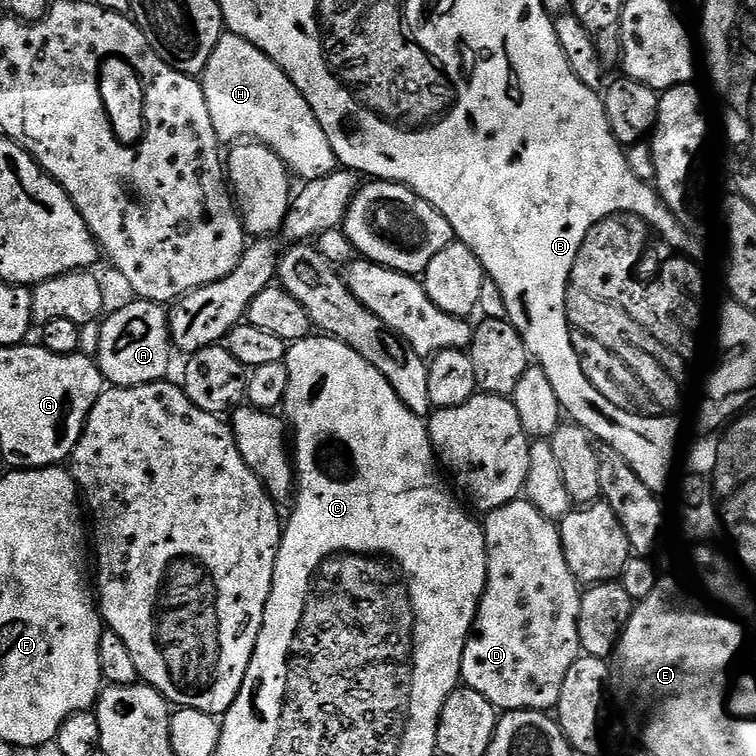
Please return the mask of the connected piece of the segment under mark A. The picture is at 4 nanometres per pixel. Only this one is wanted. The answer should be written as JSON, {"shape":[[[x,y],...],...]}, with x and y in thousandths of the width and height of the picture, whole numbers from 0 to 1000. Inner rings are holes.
{"shape":[[[180,394],[176,398],[176,402],[169,402],[155,413],[144,411],[136,419],[131,430],[132,444],[124,454],[127,483],[139,504],[156,513],[181,513],[189,508],[205,508],[216,504],[221,499],[217,496],[222,492],[224,414],[213,403],[201,402],[197,397]]]}

